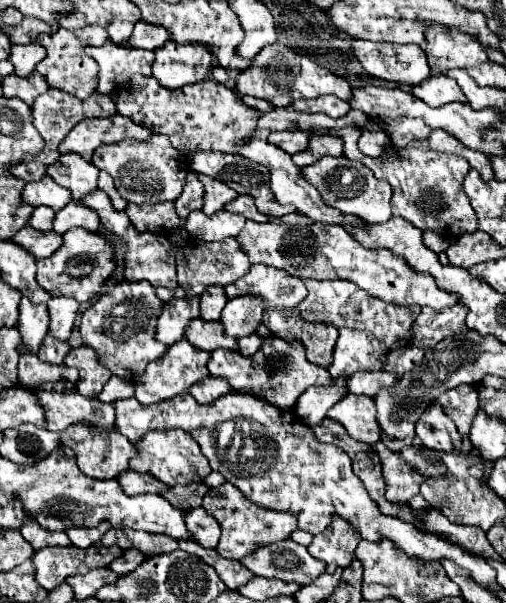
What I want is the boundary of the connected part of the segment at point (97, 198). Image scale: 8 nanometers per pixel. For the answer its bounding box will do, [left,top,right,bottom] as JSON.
[82,189,178,287]

